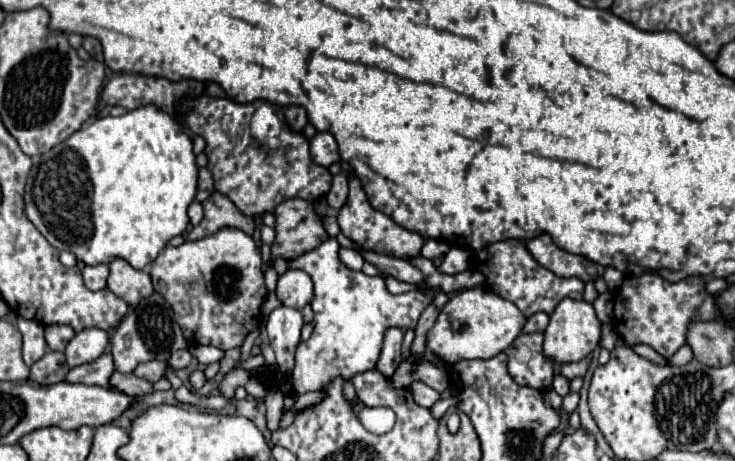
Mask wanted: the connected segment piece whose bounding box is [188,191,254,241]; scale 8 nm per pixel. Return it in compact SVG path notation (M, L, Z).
M214 191L204 203L204 219L188 233L188 239L202 239L216 233L222 227L236 227L248 235L254 233L252 217L244 215L226 195Z

